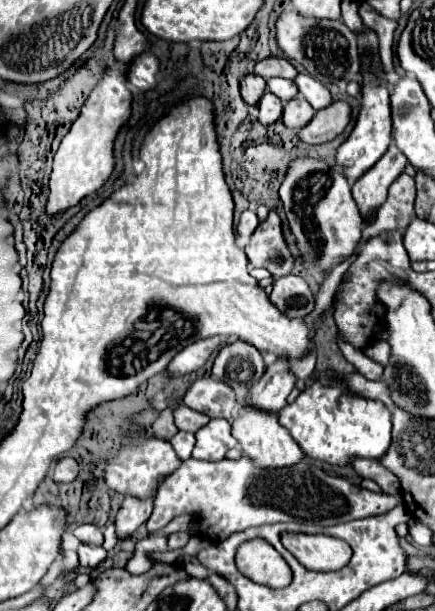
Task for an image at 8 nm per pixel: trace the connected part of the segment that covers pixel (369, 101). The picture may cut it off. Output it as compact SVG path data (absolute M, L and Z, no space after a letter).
M363 68L363 90L361 90L361 110L357 116L357 122L347 136L347 140L337 148L337 166L343 170L343 176L353 184L357 178L361 178L389 148L391 144L391 112L389 112L389 88L385 76L375 78L369 74L369 68Z

